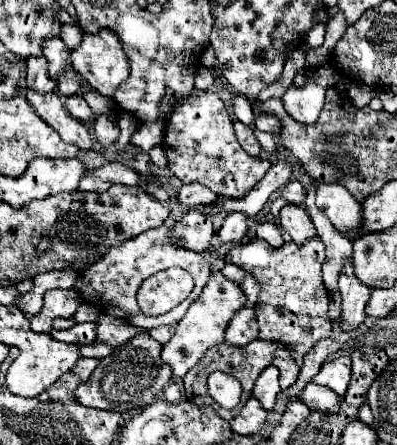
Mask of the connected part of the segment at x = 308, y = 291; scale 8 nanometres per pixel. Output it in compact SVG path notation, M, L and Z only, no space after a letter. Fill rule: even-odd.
M312 237L304 245L284 243L282 247L270 247L264 239L252 239L244 245L238 245L226 253L226 263L236 263L238 267L250 271L262 285L256 313L260 323L260 335L258 339L270 339L270 341L282 341L292 347L292 357L298 365L302 365L302 357L324 337L330 335L332 323L328 321L328 291L322 281L322 263L324 263L324 243L320 237Z

